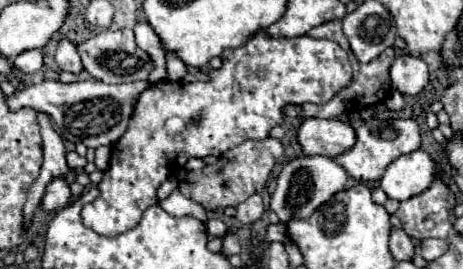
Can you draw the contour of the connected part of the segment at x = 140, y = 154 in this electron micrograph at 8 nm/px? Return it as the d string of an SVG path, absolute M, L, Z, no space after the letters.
M265 31L253 35L243 47L225 49L223 67L217 71L209 71L211 81L201 83L183 83L183 81L159 81L149 85L137 99L129 127L125 135L111 147L111 161L103 173L101 183L97 185L99 197L85 205L81 217L85 227L93 229L99 235L115 237L133 229L147 207L155 205L157 187L173 177L179 167L187 163L187 159L205 159L209 155L223 155L229 149L241 145L247 139L265 139L269 131L283 121L285 105L303 105L303 103L327 103L341 89L351 83L353 71L347 53L329 39L313 39L313 37L267 37Z

